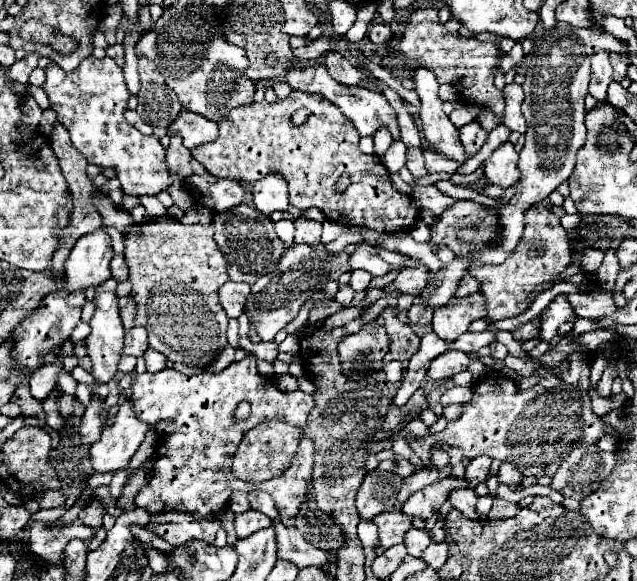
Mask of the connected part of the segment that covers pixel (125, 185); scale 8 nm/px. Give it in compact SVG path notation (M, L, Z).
M88 56L80 62L80 66L74 72L64 72L56 64L48 64L44 68L44 72L46 72L44 92L50 98L50 106L52 106L52 110L56 110L60 124L70 132L74 148L80 154L84 154L90 164L114 168L124 194L130 194L130 196L158 196L160 192L166 192L170 188L172 176L170 176L170 170L164 160L164 146L160 144L160 140L156 136L144 136L134 126L130 126L124 118L130 94L128 94L124 76L122 76L122 68L118 64L114 64L112 58L106 56L106 58L98 60L94 56Z

